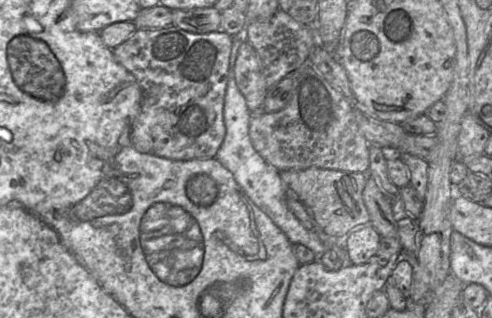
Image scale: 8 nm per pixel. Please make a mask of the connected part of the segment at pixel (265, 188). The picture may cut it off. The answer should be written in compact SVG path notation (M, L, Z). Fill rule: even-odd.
M246 27L232 37L232 49L228 67L228 82L224 99L224 123L226 134L215 158L225 166L234 176L236 182L243 189L248 198L278 226L292 244L299 243L312 250L317 256L328 247L317 231L307 230L296 218L287 205L288 188L280 177L280 172L265 161L254 149L250 136L250 110L246 100L240 92L235 80L235 62L241 44L247 41Z

